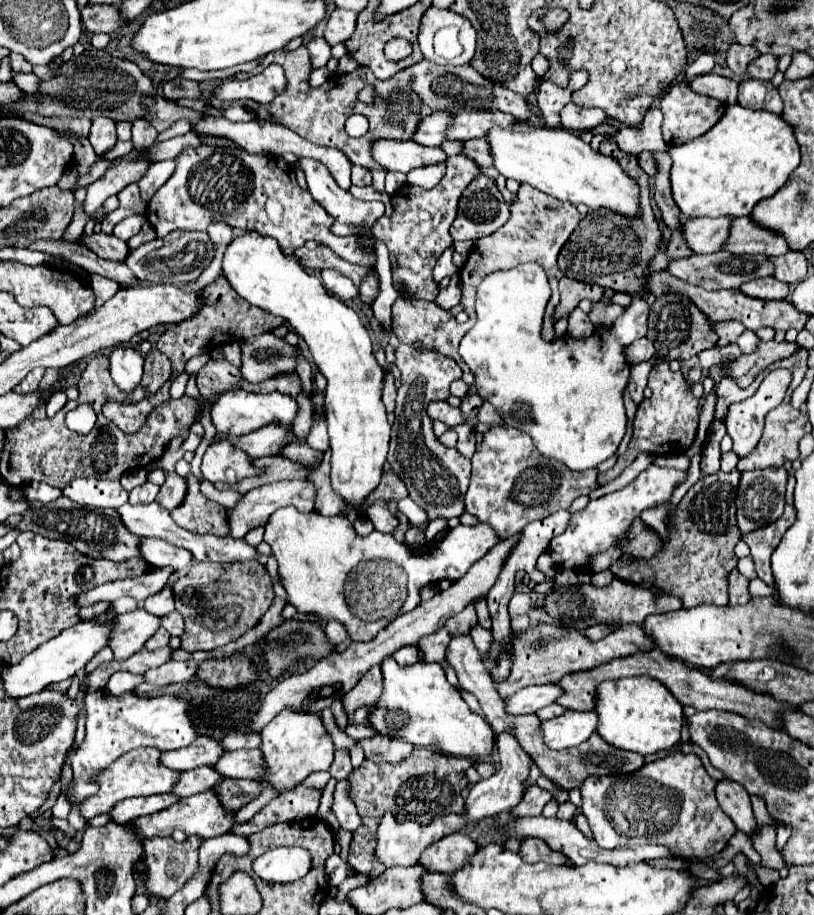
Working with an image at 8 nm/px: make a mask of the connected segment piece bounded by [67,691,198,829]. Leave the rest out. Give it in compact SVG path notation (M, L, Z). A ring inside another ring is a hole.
M94 691L86 695L86 707L88 707L86 739L72 755L72 761L70 761L75 786L67 797L72 808L68 821L74 829L86 827L86 821L78 815L76 805L97 793L99 787L92 778L98 775L98 771L102 771L120 755L132 749L156 747L160 751L170 751L170 749L180 749L184 745L190 745L198 737L190 717L186 715L188 703L174 695L162 695L162 697L150 699L150 697L138 697L134 693L112 695L106 691Z

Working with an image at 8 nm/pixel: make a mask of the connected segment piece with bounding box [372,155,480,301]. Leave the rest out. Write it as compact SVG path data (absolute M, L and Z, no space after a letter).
M464 155L448 157L448 169L442 181L434 189L422 189L416 185L404 185L398 189L398 195L392 195L392 209L394 213L390 217L382 217L374 223L372 233L376 239L380 239L388 251L392 261L392 279L396 289L406 287L406 291L400 291L402 297L408 299L426 299L434 301L438 295L438 285L432 279L432 269L438 261L438 257L444 253L444 249L452 247L450 237L450 225L456 217L456 207L462 191L470 185L470 181L480 175L480 169L476 163Z

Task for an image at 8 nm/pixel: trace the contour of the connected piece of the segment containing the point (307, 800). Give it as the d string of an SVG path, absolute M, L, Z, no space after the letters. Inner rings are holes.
M300 785L294 791L272 799L258 815L254 815L244 825L234 825L232 831L236 835L252 835L274 823L294 823L306 817L314 817L320 805L320 797L322 789Z

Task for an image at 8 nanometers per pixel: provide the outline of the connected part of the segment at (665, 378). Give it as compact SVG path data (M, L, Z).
M654 353L654 361L656 361L654 369L650 371L650 377L648 377L648 387L652 389L652 395L644 399L636 411L634 433L628 443L628 449L618 457L616 465L610 471L598 475L598 485L606 485L608 481L616 479L638 457L638 453L650 453L650 455L684 453L696 437L698 399L690 393L690 385L686 383L686 377L680 371L676 373L670 371L668 363L664 361L664 357L658 357L658 353Z

